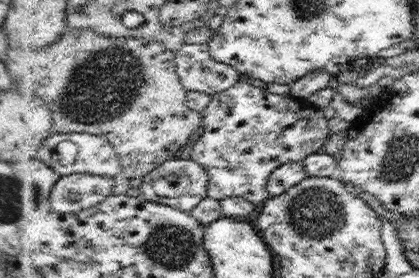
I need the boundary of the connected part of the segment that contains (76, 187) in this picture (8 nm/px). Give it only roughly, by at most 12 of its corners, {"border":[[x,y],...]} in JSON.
{"border":[[74,173],[54,188],[60,213],[98,207],[114,194],[116,178]]}

